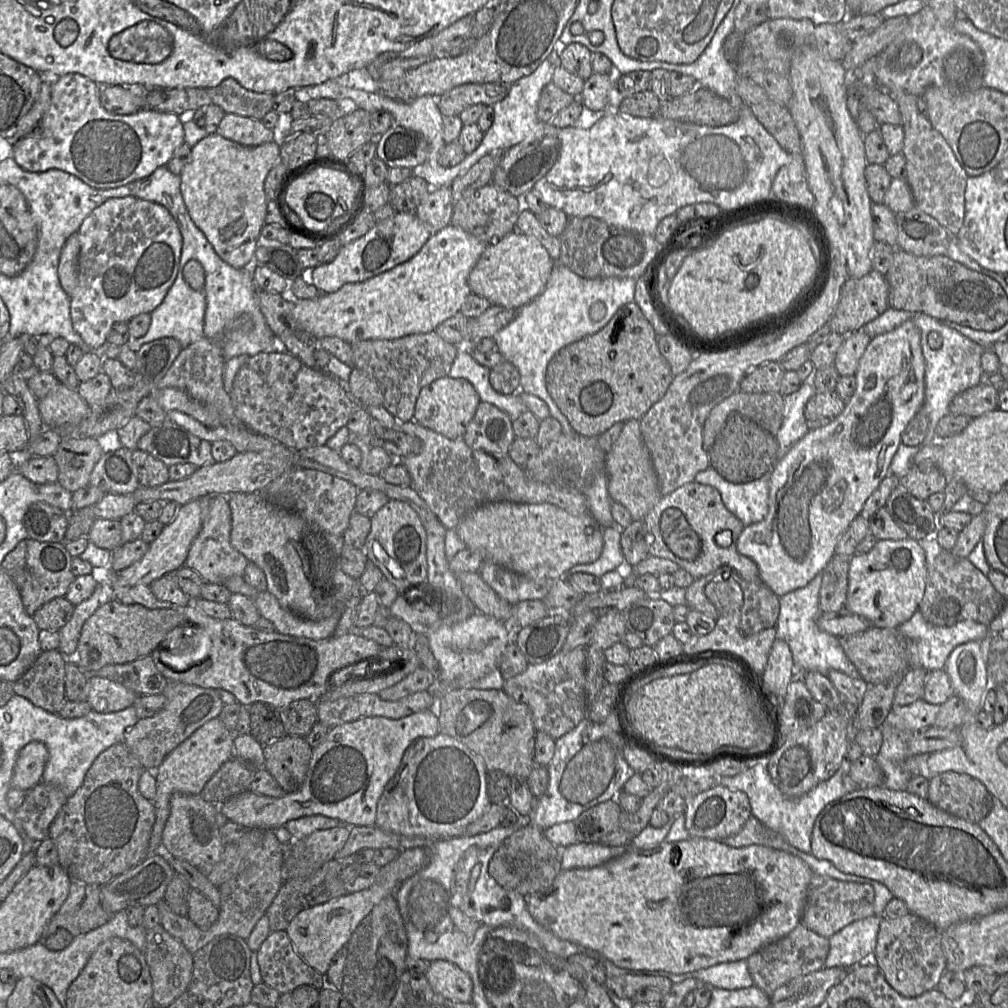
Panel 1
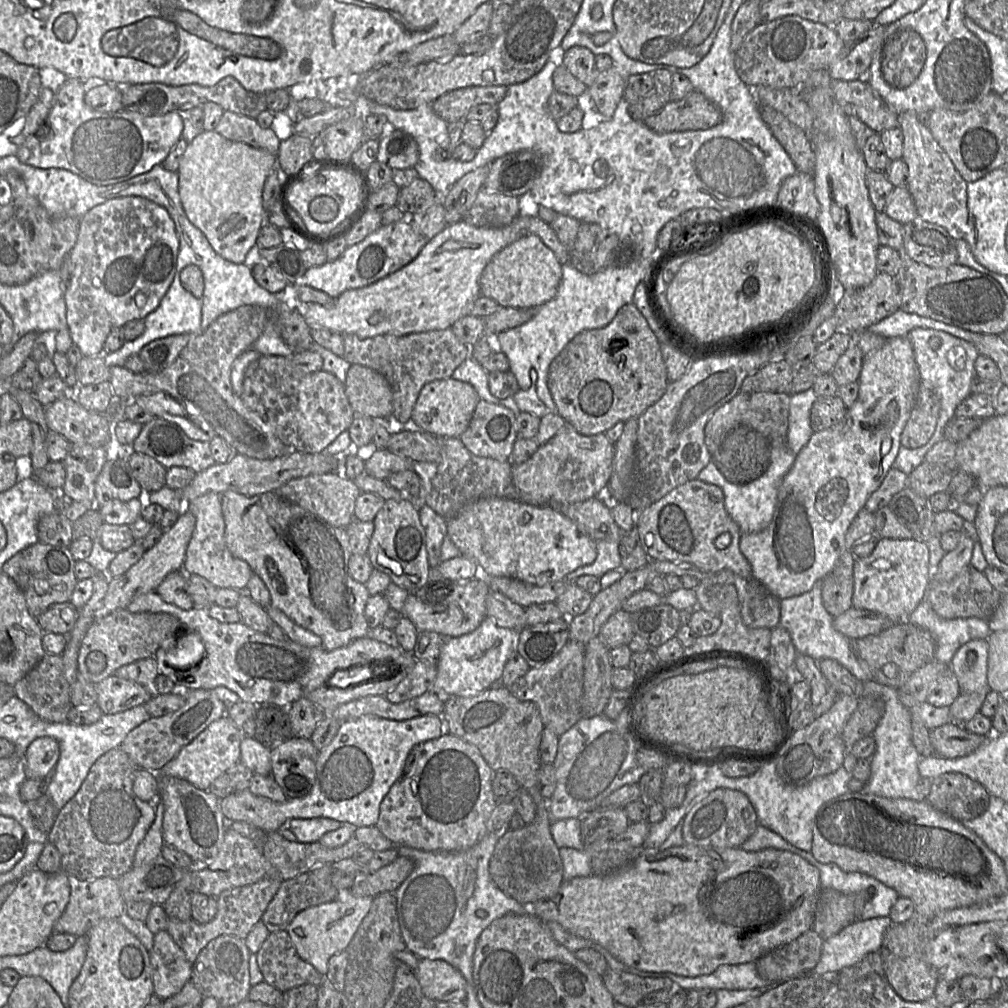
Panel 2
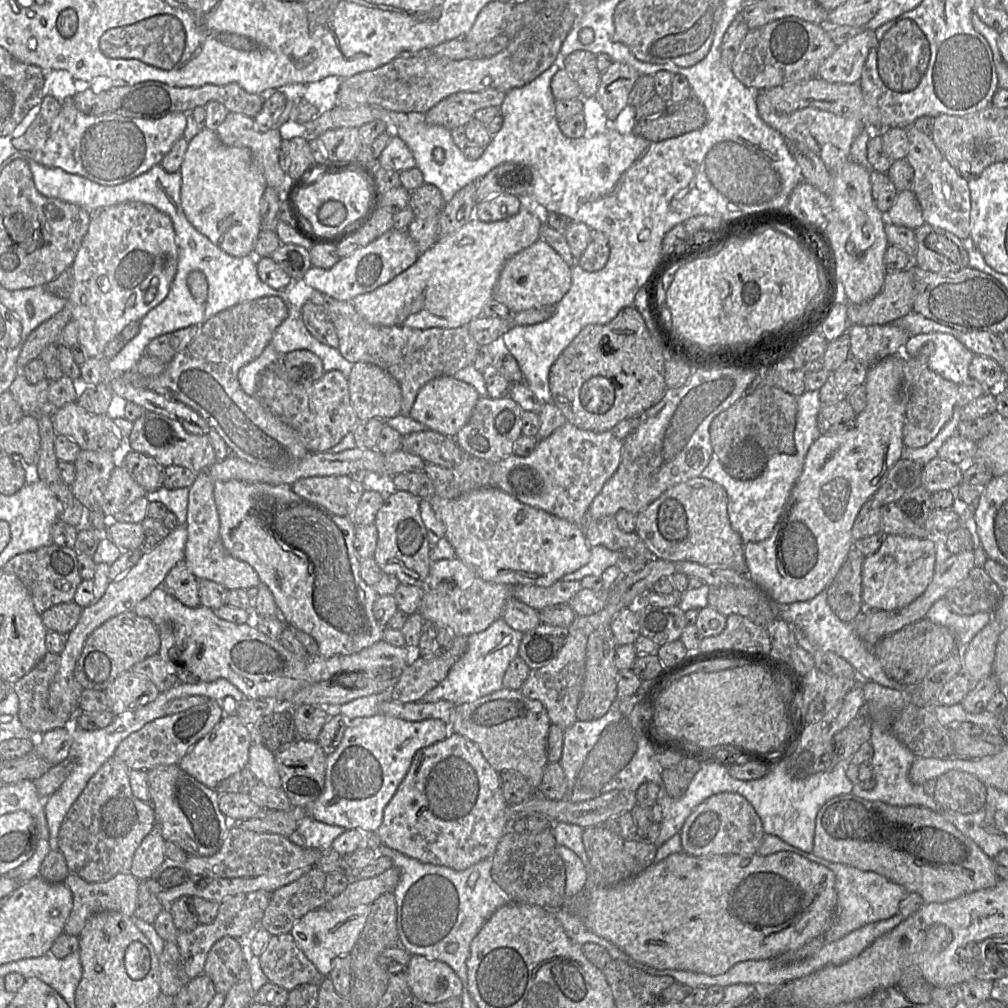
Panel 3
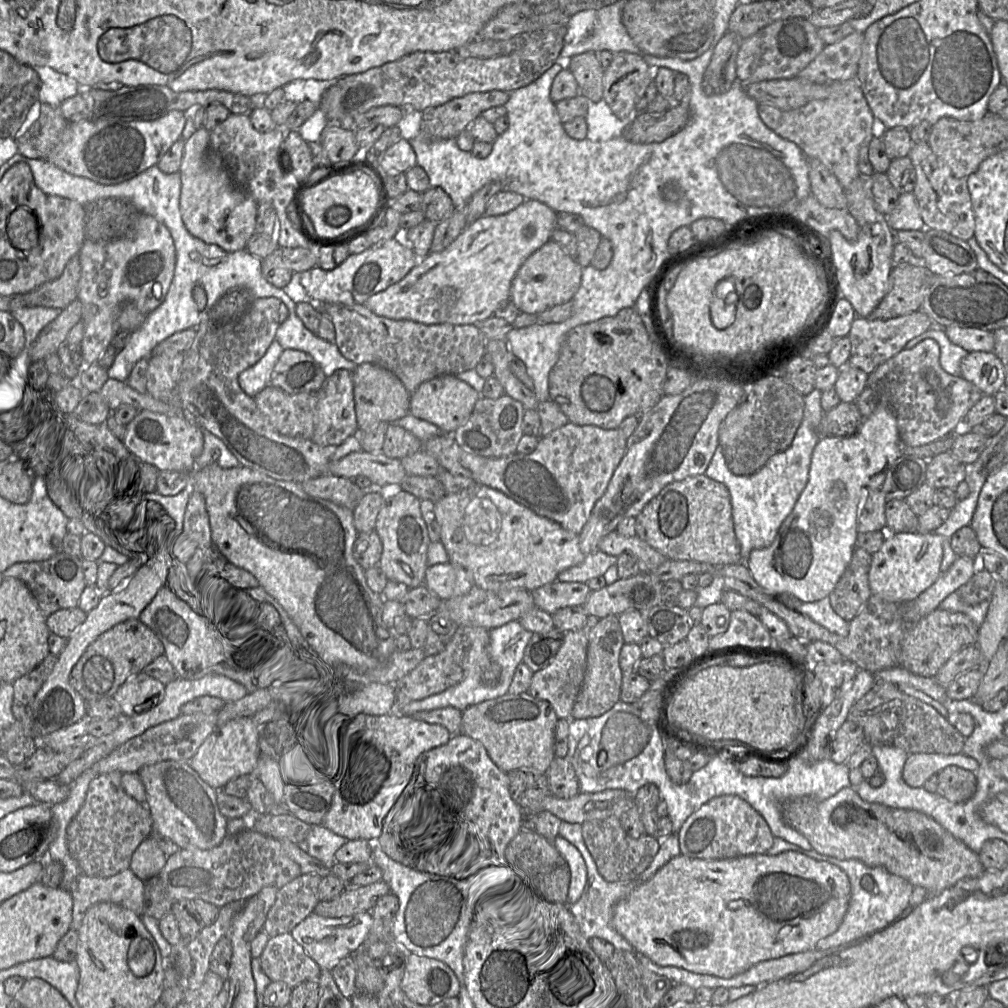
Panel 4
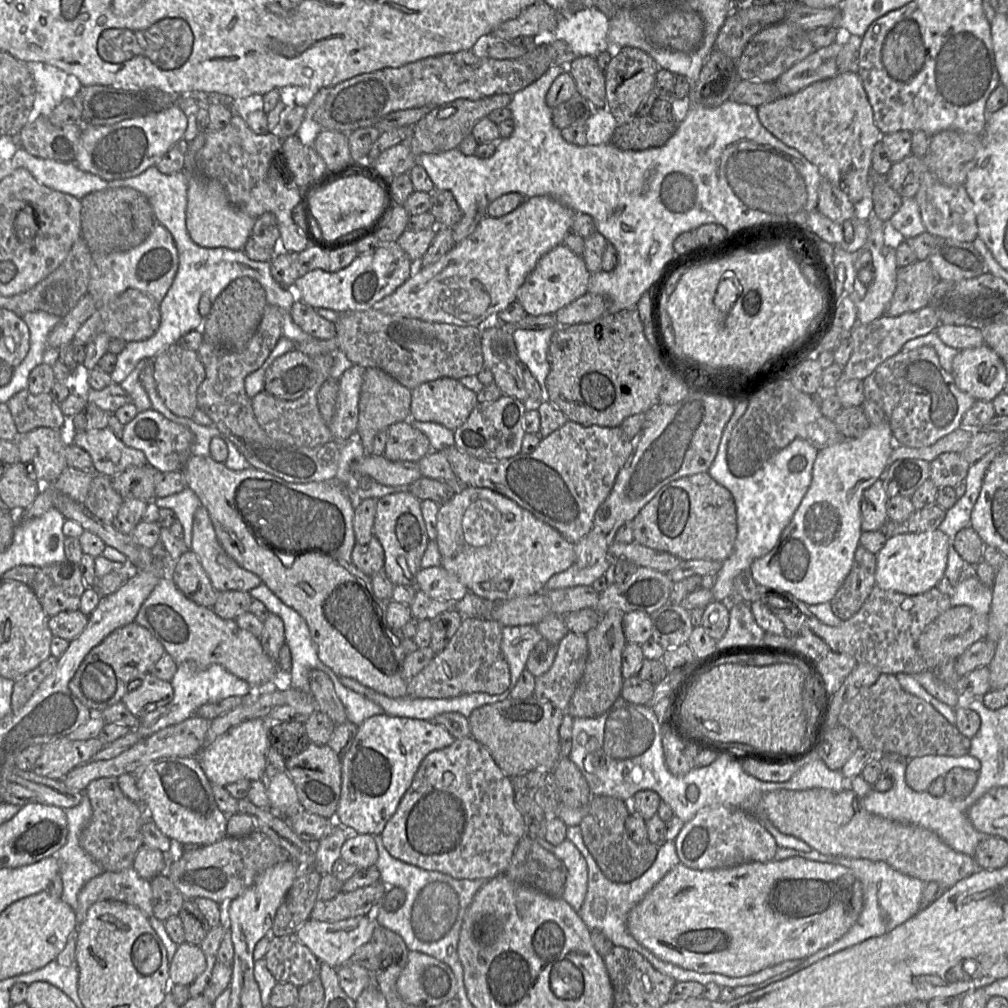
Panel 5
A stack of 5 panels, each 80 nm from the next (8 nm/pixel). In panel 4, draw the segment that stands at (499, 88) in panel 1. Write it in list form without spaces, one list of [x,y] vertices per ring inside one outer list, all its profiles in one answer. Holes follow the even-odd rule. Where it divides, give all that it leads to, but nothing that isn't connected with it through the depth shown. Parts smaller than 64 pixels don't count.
[[[500,90],[474,92],[427,109],[423,111],[419,138],[430,141],[456,139],[483,111],[504,105],[509,96],[510,92]]]

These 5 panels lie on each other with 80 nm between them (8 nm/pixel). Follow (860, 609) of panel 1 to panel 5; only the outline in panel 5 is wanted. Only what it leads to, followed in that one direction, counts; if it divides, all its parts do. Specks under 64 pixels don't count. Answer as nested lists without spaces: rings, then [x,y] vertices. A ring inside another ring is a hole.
[[[939,529],[921,533],[906,533],[887,537],[883,548],[876,554],[876,586],[906,595],[918,595],[934,588],[943,578],[948,561],[950,537]]]

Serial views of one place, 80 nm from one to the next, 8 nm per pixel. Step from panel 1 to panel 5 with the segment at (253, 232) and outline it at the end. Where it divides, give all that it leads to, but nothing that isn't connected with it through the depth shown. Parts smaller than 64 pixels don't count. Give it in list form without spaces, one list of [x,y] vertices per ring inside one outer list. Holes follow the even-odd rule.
[[[200,132],[188,144],[183,171],[188,176],[186,228],[195,244],[205,248],[242,250],[252,234],[255,219],[231,204],[222,185],[214,179],[196,174],[196,154],[204,146],[205,135]]]

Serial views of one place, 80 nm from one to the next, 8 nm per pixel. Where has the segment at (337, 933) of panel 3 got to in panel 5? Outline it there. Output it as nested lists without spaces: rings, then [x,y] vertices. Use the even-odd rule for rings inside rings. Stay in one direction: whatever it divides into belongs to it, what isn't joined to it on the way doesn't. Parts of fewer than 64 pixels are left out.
[[[358,916],[338,922],[322,922],[308,919],[296,931],[298,939],[307,946],[320,962],[338,968],[348,962],[355,951],[370,941],[375,923],[372,916]]]

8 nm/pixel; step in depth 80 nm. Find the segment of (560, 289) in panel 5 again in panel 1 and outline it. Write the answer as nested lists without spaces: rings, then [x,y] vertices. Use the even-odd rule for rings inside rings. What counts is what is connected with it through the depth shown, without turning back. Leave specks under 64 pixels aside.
[[[514,231],[487,245],[468,276],[468,285],[471,293],[485,297],[492,305],[519,309],[543,292],[554,264],[537,238]]]

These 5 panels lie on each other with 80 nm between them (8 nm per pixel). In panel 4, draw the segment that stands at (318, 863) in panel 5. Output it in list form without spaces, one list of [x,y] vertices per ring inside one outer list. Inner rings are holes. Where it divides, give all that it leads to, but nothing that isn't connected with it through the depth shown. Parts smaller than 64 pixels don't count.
[[[323,824],[313,825],[306,838],[307,852],[327,867],[332,867],[335,863],[335,853],[345,841],[346,838]]]

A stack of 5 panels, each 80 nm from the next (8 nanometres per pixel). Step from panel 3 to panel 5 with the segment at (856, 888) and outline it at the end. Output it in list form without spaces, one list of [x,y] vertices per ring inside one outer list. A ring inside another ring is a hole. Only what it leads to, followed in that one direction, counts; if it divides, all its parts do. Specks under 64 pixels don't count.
[[[778,847],[773,860],[780,861],[797,856],[819,862],[839,864],[850,869],[858,877],[862,884],[864,894],[864,907],[857,921],[840,939],[819,950],[818,952],[810,955],[809,957],[799,959],[801,962],[794,968],[760,983],[761,988],[759,989],[764,988],[771,983],[781,981],[827,956],[859,944],[869,938],[887,934],[897,926],[903,924],[908,919],[913,917],[921,909],[921,897],[925,882],[921,881],[920,879],[905,875],[895,870],[883,861],[872,861],[863,858],[847,858],[842,856],[824,855],[814,849],[809,852],[804,852],[784,847]]]

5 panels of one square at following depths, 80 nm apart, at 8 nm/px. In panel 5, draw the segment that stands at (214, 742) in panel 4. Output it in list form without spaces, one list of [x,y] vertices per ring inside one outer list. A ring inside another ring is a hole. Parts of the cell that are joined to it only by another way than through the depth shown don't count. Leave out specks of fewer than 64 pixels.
[[[265,719],[248,720],[232,727],[211,744],[205,745],[196,758],[209,781],[213,785],[225,787],[244,779],[265,779],[266,754],[271,746],[268,726],[269,722]]]

